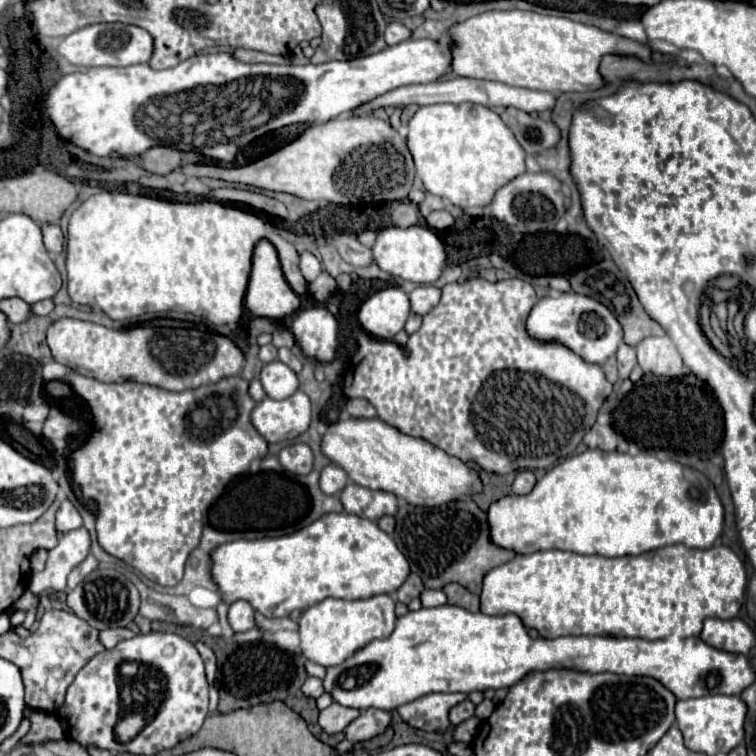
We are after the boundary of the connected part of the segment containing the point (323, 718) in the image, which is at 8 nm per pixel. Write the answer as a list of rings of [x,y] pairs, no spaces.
[[[332,702],[326,710],[320,712],[320,726],[328,734],[336,734],[336,732],[342,732],[358,716],[360,716],[360,710],[346,708],[346,706]]]

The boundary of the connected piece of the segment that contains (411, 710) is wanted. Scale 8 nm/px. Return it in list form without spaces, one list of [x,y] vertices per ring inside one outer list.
[[[426,694],[418,700],[412,700],[398,708],[398,714],[404,722],[408,722],[412,728],[426,730],[426,732],[446,732],[450,728],[448,712],[462,700],[466,700],[468,694]]]

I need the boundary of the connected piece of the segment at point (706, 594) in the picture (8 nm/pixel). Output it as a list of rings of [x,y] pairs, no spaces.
[[[682,544],[664,546],[638,556],[604,558],[582,556],[564,550],[516,554],[510,562],[492,568],[484,576],[480,612],[516,614],[526,628],[538,630],[546,640],[560,636],[616,636],[664,640],[670,636],[698,636],[704,618],[734,618],[744,602],[746,570],[740,558],[724,544],[698,550]]]

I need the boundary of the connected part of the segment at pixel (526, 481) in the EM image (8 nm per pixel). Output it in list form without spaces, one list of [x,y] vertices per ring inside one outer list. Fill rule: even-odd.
[[[520,470],[514,478],[514,484],[512,484],[512,492],[514,494],[528,494],[532,490],[536,482],[536,474],[532,470]]]

